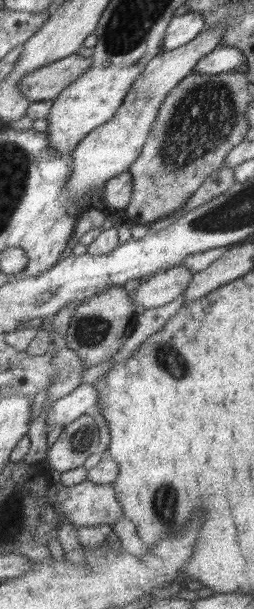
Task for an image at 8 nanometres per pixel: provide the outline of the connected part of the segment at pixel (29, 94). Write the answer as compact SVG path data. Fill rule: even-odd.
M72 53L21 76L17 88L31 102L53 101L62 89L83 76L91 64L90 57Z

